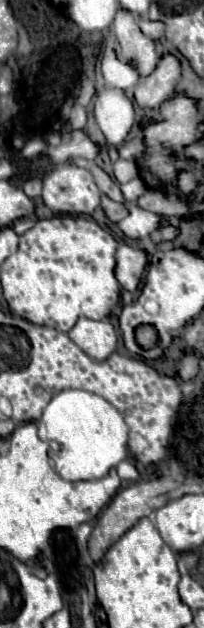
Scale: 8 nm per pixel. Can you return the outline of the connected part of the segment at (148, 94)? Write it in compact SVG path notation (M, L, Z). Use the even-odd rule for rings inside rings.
M166 55L160 59L156 71L142 79L134 87L134 103L148 111L158 111L160 105L172 95L176 81L180 79L180 63L176 57Z

